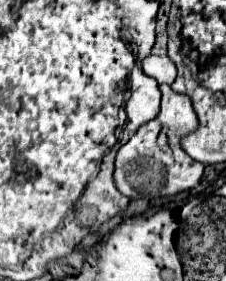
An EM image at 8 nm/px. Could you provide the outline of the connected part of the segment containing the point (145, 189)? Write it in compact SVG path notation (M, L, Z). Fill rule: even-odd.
M160 85L162 103L160 113L144 123L134 137L118 149L116 163L114 163L114 185L120 193L130 199L138 197L164 197L186 191L200 183L204 165L194 161L182 147L180 137L194 131L198 125L196 113L192 109L190 97L174 93L170 85Z

